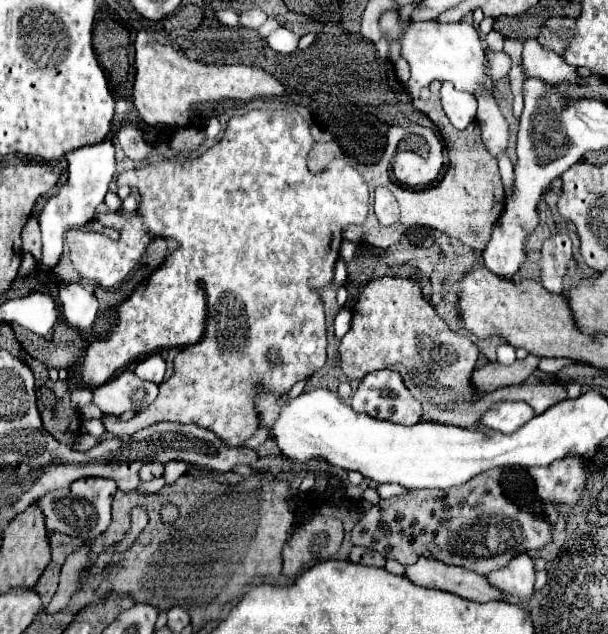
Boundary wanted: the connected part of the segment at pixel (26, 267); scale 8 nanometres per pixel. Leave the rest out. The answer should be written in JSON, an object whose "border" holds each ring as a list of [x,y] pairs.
{"border":[[[25,251],[23,253],[23,257],[21,257],[21,269],[19,269],[19,279],[27,279],[33,271],[37,271],[37,267],[39,267],[39,263],[33,259],[33,255],[29,253],[29,251]]]}

